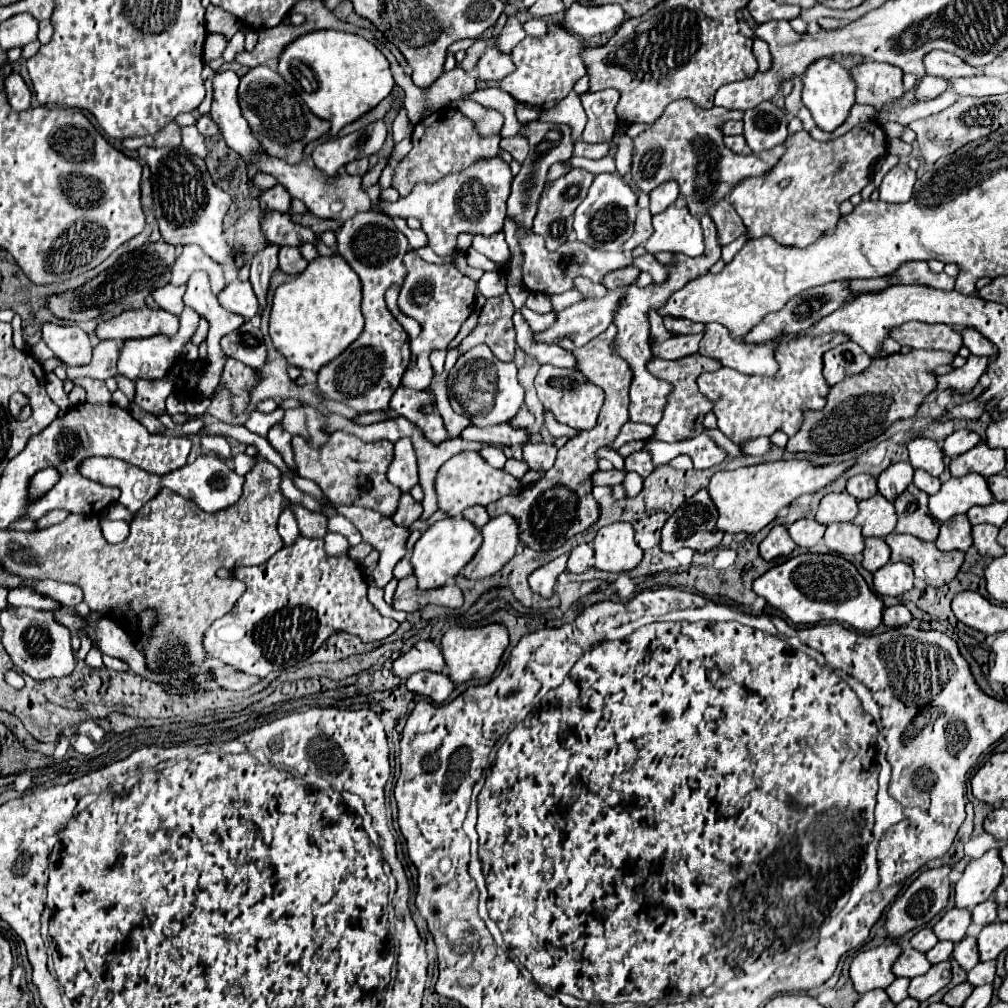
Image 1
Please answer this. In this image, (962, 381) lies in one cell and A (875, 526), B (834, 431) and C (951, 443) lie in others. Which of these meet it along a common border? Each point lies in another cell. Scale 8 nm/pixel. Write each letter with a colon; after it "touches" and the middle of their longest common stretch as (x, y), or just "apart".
A: apart
B: touches (936, 383)
C: apart

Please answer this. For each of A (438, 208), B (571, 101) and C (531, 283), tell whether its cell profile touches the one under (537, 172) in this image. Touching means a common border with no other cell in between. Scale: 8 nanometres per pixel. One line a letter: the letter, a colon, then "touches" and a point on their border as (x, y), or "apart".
A: touches (508, 196)
B: touches (559, 123)
C: touches (524, 228)

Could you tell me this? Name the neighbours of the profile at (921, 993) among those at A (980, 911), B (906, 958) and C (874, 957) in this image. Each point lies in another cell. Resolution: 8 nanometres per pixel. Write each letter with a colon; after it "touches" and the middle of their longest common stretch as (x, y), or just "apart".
A: apart
B: touches (922, 973)
C: apart

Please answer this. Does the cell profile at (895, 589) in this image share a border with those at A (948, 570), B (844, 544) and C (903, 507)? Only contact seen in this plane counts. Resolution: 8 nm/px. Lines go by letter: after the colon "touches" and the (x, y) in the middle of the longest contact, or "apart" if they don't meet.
A: touches (909, 565)
B: apart
C: apart

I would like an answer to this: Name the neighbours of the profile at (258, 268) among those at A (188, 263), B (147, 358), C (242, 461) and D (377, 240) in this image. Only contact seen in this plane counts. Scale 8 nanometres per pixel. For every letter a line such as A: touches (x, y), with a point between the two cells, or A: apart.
A: apart
B: apart
C: apart
D: apart

